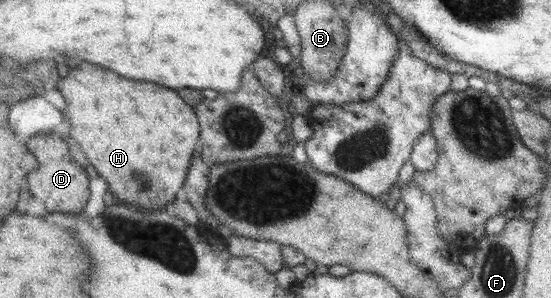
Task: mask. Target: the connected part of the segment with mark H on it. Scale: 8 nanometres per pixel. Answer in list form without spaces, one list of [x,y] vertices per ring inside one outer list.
[[[89,63],[71,69],[63,79],[59,79],[57,89],[63,95],[72,141],[121,203],[147,211],[163,210],[173,202],[185,181],[192,156],[198,153],[200,134],[193,109],[179,99],[175,91],[153,83],[123,79],[117,73]]]

